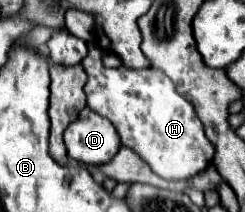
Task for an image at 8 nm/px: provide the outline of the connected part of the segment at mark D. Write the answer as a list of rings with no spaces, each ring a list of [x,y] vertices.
[[[88,106],[66,128],[64,142],[68,156],[84,164],[110,162],[120,150],[120,138],[114,124]]]

